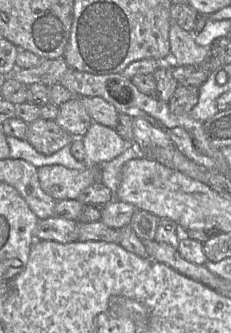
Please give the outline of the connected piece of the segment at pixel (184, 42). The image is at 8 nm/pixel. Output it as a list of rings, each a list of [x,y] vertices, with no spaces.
[[[171,23],[169,31],[170,59],[177,66],[200,64],[211,58],[211,48],[199,46],[193,33]]]

